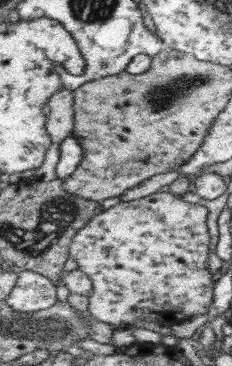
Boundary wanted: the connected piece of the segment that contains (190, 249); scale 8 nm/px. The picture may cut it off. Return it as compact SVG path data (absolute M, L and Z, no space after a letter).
M161 189L139 199L119 201L95 215L89 225L76 234L71 246L71 257L93 283L90 313L115 328L136 326L140 320L173 326L189 317L206 315L214 304L216 289L214 274L208 268L208 213L206 206L185 202L181 196Z

